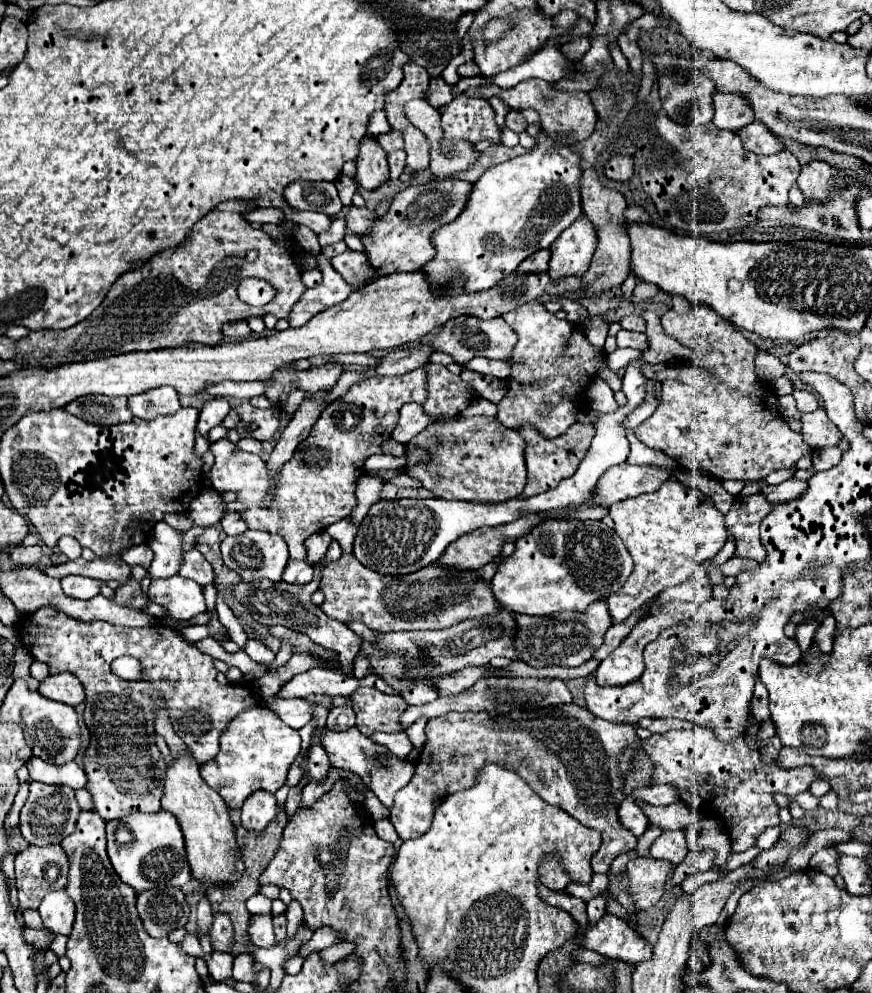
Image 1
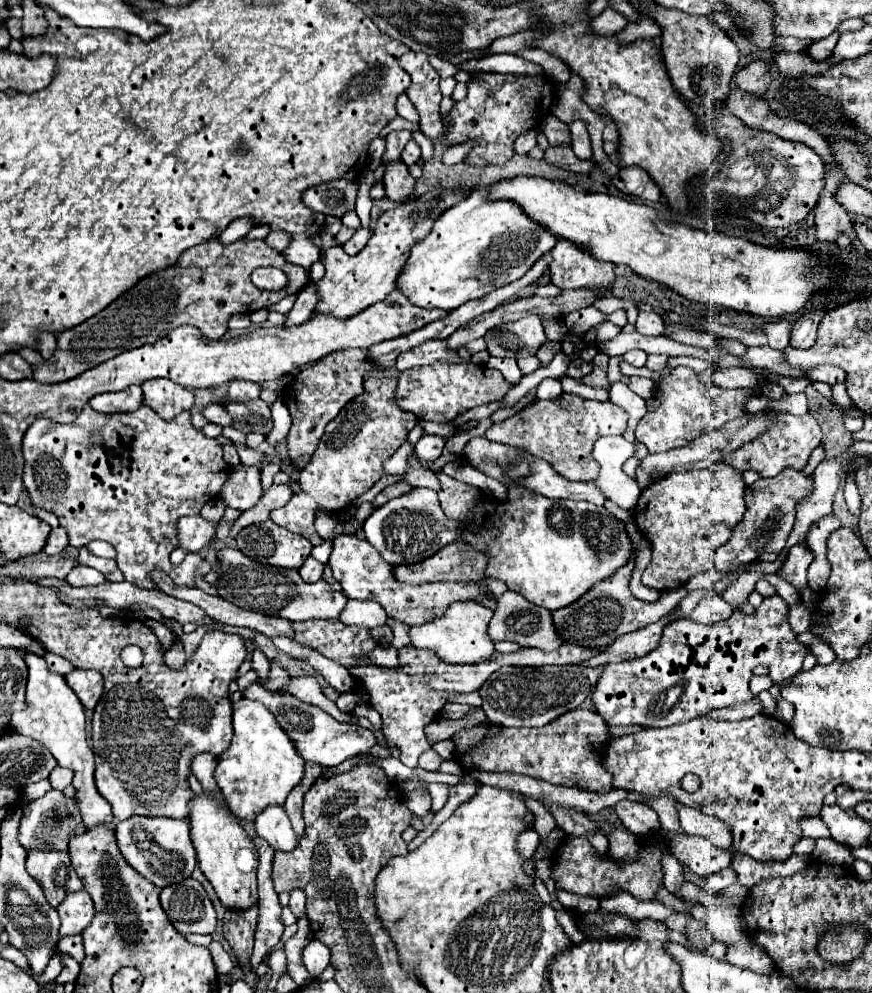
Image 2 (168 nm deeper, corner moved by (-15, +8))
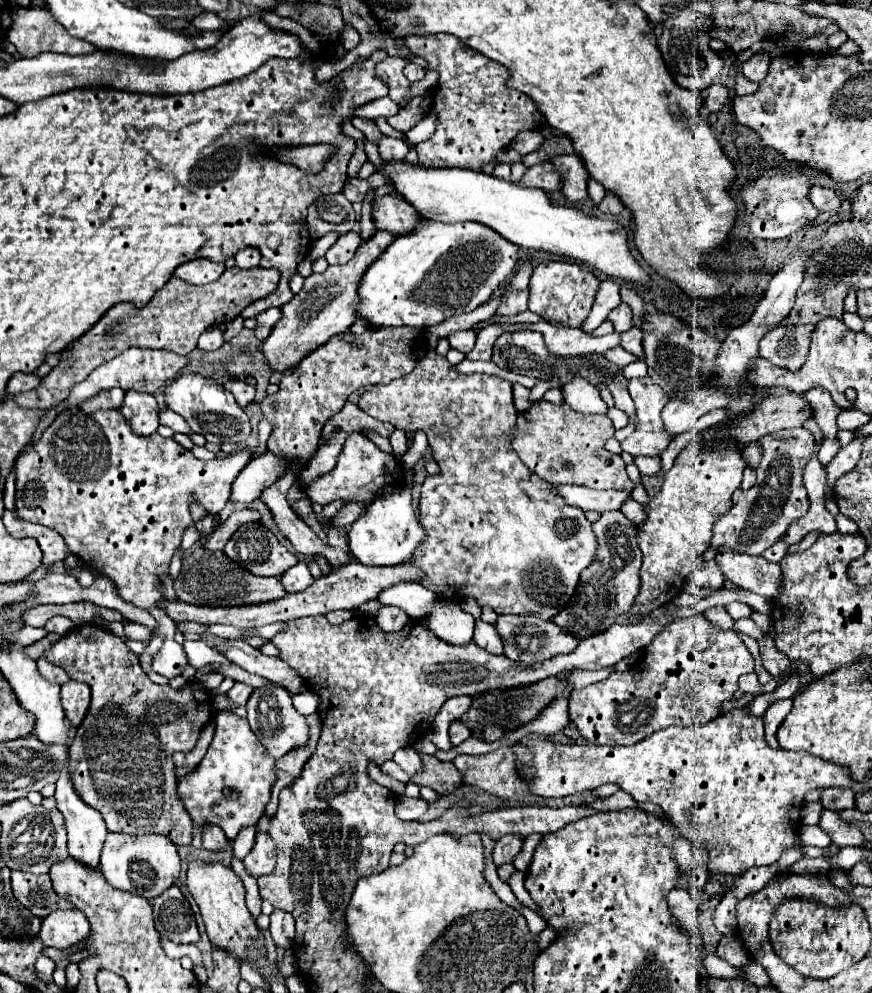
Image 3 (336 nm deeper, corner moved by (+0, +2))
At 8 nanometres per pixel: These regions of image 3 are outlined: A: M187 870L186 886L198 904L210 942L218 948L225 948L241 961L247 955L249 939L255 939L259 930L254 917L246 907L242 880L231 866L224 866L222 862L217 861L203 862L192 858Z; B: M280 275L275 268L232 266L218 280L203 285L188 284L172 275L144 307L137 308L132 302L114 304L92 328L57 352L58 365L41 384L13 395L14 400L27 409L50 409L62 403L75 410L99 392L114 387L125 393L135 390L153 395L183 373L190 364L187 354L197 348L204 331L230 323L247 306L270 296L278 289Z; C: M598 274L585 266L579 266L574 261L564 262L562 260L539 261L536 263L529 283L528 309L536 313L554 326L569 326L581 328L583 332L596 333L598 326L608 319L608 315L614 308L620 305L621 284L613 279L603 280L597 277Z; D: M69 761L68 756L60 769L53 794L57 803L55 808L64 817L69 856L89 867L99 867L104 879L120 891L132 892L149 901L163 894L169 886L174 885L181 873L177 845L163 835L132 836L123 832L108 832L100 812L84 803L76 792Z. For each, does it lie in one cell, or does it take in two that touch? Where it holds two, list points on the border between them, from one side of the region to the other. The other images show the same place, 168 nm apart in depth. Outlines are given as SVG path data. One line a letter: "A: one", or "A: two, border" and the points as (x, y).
A: one
B: two, border (186, 355), (162, 348), (130, 347), (102, 363), (83, 380), (76, 383), (62, 402)
C: two, border (601, 282), (598, 285), (593, 304), (579, 327)
D: two, border (109, 832), (101, 847), (98, 860), (99, 866)

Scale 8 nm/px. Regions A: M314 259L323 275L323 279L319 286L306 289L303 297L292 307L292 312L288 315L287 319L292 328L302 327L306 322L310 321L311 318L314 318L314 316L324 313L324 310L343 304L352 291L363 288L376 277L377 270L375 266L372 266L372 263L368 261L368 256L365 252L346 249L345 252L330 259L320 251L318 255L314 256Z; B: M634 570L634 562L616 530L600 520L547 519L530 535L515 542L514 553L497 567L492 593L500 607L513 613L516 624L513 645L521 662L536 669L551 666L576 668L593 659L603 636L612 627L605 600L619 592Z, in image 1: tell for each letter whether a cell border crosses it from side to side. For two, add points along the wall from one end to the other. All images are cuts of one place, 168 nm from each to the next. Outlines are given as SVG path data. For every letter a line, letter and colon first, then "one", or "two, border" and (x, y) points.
A: two, border (330, 259), (331, 265), (352, 290)
B: two, border (604, 601), (596, 600), (582, 612), (565, 610), (546, 615), (517, 612), (513, 614)

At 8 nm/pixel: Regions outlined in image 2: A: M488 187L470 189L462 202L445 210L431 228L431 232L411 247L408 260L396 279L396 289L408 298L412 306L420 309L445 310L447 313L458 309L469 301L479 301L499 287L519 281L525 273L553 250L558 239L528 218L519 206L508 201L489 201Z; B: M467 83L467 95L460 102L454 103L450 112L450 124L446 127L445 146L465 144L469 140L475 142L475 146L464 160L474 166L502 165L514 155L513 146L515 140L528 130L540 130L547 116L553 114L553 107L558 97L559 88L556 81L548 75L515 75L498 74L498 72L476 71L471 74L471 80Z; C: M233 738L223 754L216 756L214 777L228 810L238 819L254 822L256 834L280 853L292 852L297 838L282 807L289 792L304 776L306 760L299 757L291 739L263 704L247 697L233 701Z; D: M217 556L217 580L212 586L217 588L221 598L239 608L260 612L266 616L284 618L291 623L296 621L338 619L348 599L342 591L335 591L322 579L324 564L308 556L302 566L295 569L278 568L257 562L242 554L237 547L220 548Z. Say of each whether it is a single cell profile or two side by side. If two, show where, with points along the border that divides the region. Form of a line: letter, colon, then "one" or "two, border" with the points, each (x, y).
A: one
B: one
C: two, border (281, 807), (279, 805), (267, 806), (256, 817), (254, 822)
D: two, border (298, 570), (299, 576), (304, 581), (313, 582), (322, 579)

